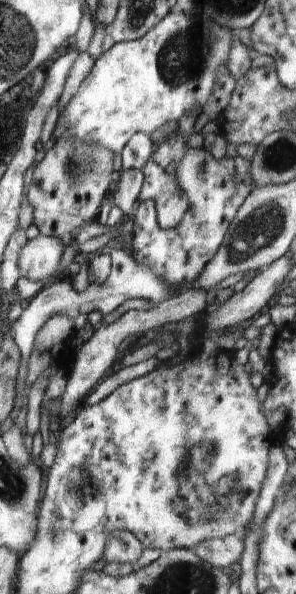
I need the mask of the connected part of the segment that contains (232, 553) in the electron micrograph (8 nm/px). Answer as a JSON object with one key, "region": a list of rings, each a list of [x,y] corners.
{"region":[[[230,535],[223,538],[208,539],[204,544],[200,542],[196,548],[192,548],[198,558],[210,562],[212,567],[228,568],[240,562],[240,556],[244,552],[244,539],[239,535]]]}

